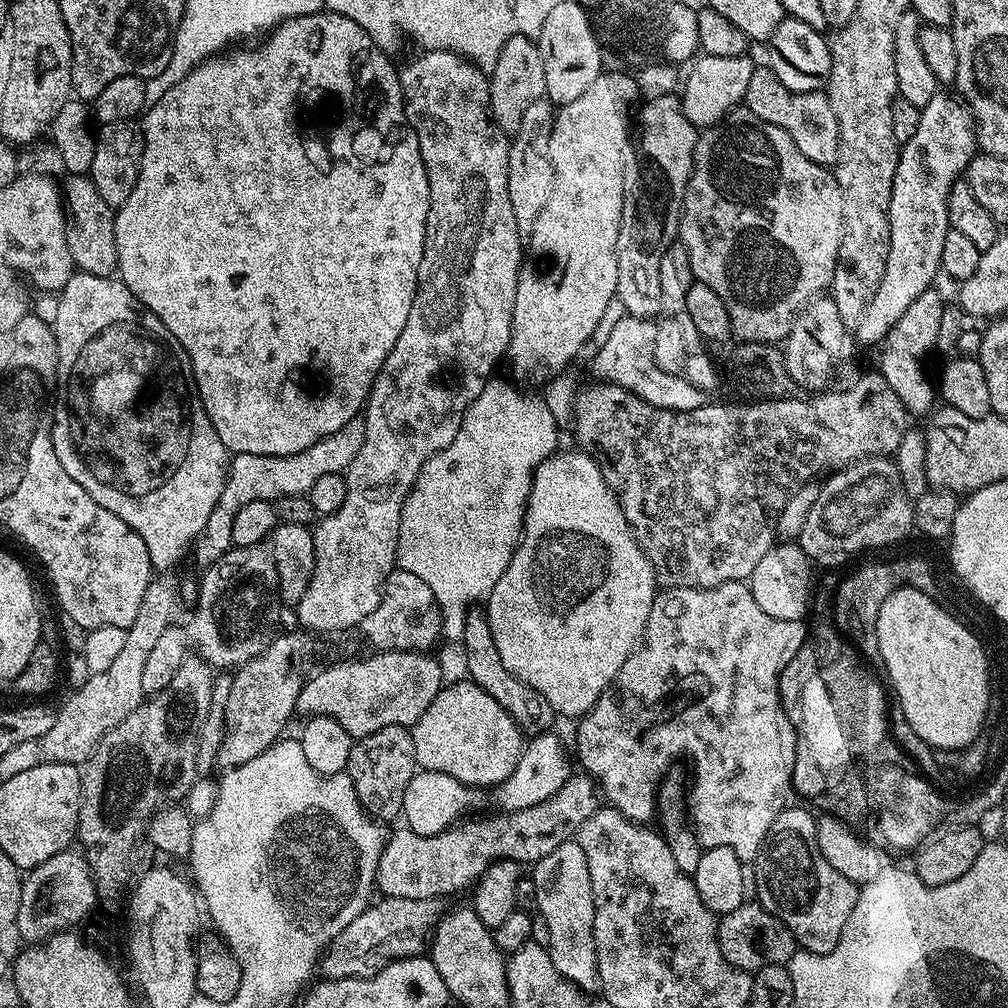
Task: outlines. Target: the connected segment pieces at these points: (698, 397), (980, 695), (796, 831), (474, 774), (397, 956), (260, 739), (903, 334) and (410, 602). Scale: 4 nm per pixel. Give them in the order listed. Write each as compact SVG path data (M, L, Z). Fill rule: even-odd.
M625 314L614 326L610 338L601 348L595 349L596 357L592 360L592 372L597 381L617 384L642 398L650 406L665 408L675 412L685 412L701 408L706 402L706 392L685 378L670 374L658 366L654 358L654 334L656 324L643 316L630 316Z
M896 588L892 591L892 596L886 598L884 603L884 611L878 614L878 650L882 654L884 660L884 668L892 675L892 688L896 692L900 692L900 712L901 717L907 718L908 721L915 727L918 738L927 740L931 743L933 749L936 750L955 750L965 748L970 742L977 740L976 728L980 722L981 713L984 712L985 702L985 674L984 674L984 659L982 659L982 650L978 649L977 644L968 635L961 626L953 623L949 616L944 615L941 608L934 607L934 602L930 602L927 595L920 593L912 588Z
M784 807L778 818L774 818L760 855L754 861L755 899L792 931L803 951L824 956L838 946L842 930L860 897L860 888L822 858L816 837L817 817L804 808L792 807Z
M451 684L441 688L426 714L411 725L416 763L426 772L450 774L473 790L499 786L520 761L521 730L511 714L477 684Z
M384 896L368 905L338 938L334 938L324 949L319 961L319 975L326 980L345 980L358 977L364 980L380 972L393 960L404 960L408 956L419 956L425 951L430 937L446 911L445 901L419 900L418 898L394 898Z
M307 630L295 631L284 633L281 631L268 645L265 652L235 669L234 675L236 677L233 678L232 685L228 688L228 701L224 704L224 716L228 719L228 728L232 731L232 737L216 752L216 760L221 764L221 769L234 768L236 765L244 764L250 758L262 754L273 744L274 737L280 738L285 735L284 727L287 726L288 719L297 715L298 696L306 677L314 668L312 659L316 656L317 637Z
M935 287L927 288L922 294L918 294L918 298L914 298L914 302L910 302L906 314L902 314L902 318L898 318L898 322L894 322L891 330L884 335L882 347L879 349L878 370L884 375L886 382L890 382L894 392L902 398L902 404L909 414L931 413L934 408L932 399L937 399L938 396L933 377L931 380L924 369L924 359L927 358L928 351L931 353L936 347L938 326L942 326L946 307L946 301L936 291Z
M399 566L393 568L392 572L386 578L384 588L380 592L380 601L378 606L374 606L374 611L366 614L366 618L360 623L358 629L359 635L362 634L373 645L376 650L385 652L428 652L436 643L442 640L442 617L440 617L440 607L434 598L434 590L418 578L418 574L410 574Z

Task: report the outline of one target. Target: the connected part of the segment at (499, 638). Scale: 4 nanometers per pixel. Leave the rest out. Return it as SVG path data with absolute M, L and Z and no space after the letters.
M557 450L551 456L547 456L541 464L536 467L532 474L532 489L528 495L528 509L524 512L524 530L520 533L520 542L516 545L516 553L510 558L502 578L494 586L494 590L486 597L486 615L488 625L494 634L494 646L498 646L498 654L502 654L502 666L510 670L522 682L534 686L538 694L546 697L546 702L561 717L573 716L579 718L588 712L598 702L602 690L610 686L610 682L622 670L622 662L630 658L637 644L644 638L644 627L650 618L652 603L658 591L656 583L656 572L652 568L652 562L640 548L636 541L632 527L628 525L626 514L622 510L620 500L614 494L614 490L606 482L606 478L600 469L600 463L583 450L576 452L563 452Z

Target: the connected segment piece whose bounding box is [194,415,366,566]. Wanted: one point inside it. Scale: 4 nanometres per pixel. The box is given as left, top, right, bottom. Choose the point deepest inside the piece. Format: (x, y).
(251, 477)

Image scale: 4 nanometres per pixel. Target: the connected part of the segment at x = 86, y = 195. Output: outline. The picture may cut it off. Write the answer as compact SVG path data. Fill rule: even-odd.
M69 175L67 179L68 181L63 181L62 184L62 199L68 217L68 249L72 255L73 265L79 271L89 272L95 276L112 276L117 271L116 263L118 262L116 212L110 206L106 206L106 201L102 199L102 194L98 194L91 175Z

